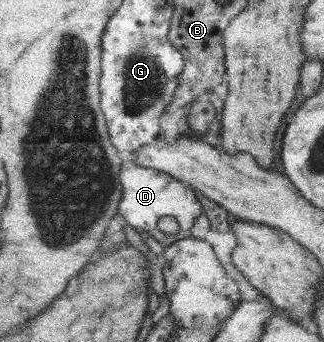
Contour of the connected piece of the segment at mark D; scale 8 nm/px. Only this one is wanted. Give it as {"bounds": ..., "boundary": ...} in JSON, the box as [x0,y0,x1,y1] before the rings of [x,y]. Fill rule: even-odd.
{"bounds":[118,157,203,247],"boundary":[[[134,157],[120,167],[120,183],[122,183],[122,201],[118,207],[118,214],[127,225],[153,236],[163,247],[171,246],[179,239],[193,235],[192,228],[198,217],[202,216],[203,209],[195,191],[188,191],[185,183],[176,180],[169,173],[139,166]],[[166,216],[176,219],[180,227],[176,234],[164,233],[158,229],[158,221]]]}

